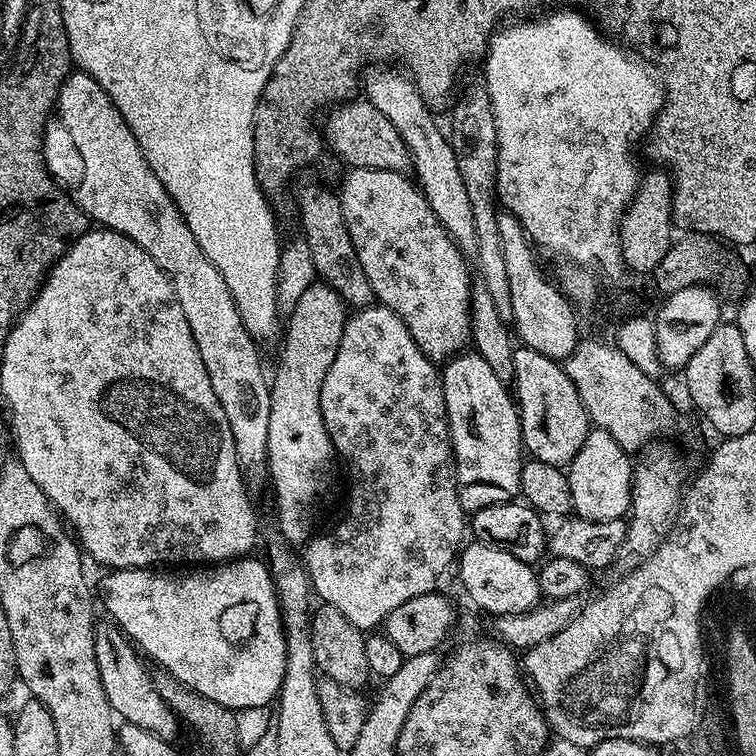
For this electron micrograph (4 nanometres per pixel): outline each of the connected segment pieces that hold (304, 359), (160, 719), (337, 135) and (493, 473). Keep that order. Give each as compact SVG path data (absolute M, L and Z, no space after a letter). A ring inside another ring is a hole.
M313 282L309 289L302 294L302 298L298 299L292 312L287 313L286 323L282 328L282 341L284 345L280 348L280 365L276 368L276 377L273 375L270 380L272 397L270 398L270 438L268 439L268 467L267 473L270 475L270 484L272 480L272 488L276 491L276 522L280 526L279 535L283 537L287 543L293 546L303 546L312 539L316 520L312 515L316 512L316 503L320 500L320 495L328 488L328 483L332 480L332 460L337 459L336 450L330 442L330 434L326 430L326 422L322 418L322 406L320 405L320 395L322 394L322 382L326 382L326 374L330 370L330 365L334 362L334 358L338 354L338 346L342 342L342 330L346 319L346 305L342 297L333 290L329 284L323 282Z
M100 622L96 626L94 638L94 658L98 658L98 674L102 678L102 690L106 690L106 698L110 702L113 713L123 723L142 726L142 730L150 730L150 734L171 741L178 729L176 715L166 706L162 694L154 690L152 673L136 661L137 651L132 642L111 622Z
M367 98L349 99L347 102L335 105L327 113L322 127L322 140L328 148L341 160L348 164L349 169L369 168L370 170L390 170L391 172L407 173L412 167L412 159L408 153L406 142L398 130L394 130L394 122L371 104Z
M465 350L452 357L442 368L444 381L444 405L448 415L448 433L452 439L452 462L456 469L456 482L459 485L460 505L465 513L477 512L491 504L506 504L520 496L520 466L522 455L522 433L517 401L509 385L503 384L490 370L486 358L474 350Z

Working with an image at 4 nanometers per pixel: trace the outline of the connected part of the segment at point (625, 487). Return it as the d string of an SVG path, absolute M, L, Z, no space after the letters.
M593 427L568 465L568 495L573 513L593 522L621 519L631 509L634 466L624 449L601 428Z

